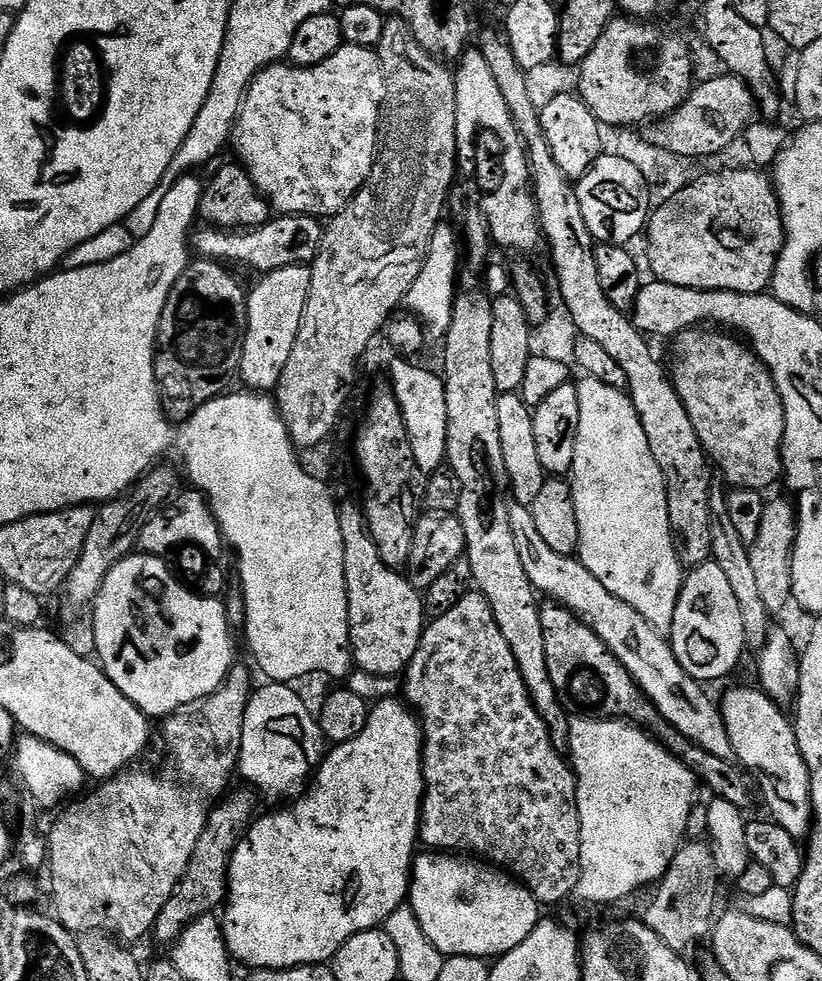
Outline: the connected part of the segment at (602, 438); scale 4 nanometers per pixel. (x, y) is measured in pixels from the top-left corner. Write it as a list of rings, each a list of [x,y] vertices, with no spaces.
[[[584,378],[581,381],[576,384],[578,434],[576,435],[574,462],[570,473],[574,510],[578,514],[578,534],[580,535],[578,559],[586,566],[586,570],[590,570],[590,574],[594,574],[594,578],[598,578],[598,582],[602,582],[602,586],[606,586],[606,590],[610,590],[610,594],[614,594],[614,598],[622,598],[622,602],[634,606],[634,610],[638,610],[638,614],[642,614],[642,618],[646,618],[646,622],[650,622],[650,626],[654,626],[657,632],[667,633],[674,622],[674,610],[678,606],[680,588],[684,585],[686,572],[679,563],[668,564],[668,556],[670,560],[670,514],[668,513],[666,482],[662,478],[662,470],[658,470],[658,462],[654,462],[654,454],[650,454],[650,442],[646,442],[646,434],[642,431],[642,422],[638,422],[638,410],[634,410],[632,399],[628,397],[627,391],[614,386],[606,386],[606,382],[597,380]]]

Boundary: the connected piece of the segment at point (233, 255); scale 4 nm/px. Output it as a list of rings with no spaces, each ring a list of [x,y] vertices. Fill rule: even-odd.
[[[276,214],[261,228],[225,230],[204,226],[201,229],[201,232],[197,231],[190,240],[197,257],[223,262],[228,266],[232,266],[232,263],[241,264],[244,268],[253,268],[256,274],[263,274],[278,270],[282,266],[311,265],[320,253],[325,225],[315,216]]]

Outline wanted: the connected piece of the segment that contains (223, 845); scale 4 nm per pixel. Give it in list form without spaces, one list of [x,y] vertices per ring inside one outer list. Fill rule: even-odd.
[[[240,786],[237,792],[229,791],[226,799],[209,811],[207,826],[203,828],[202,837],[198,838],[198,843],[194,846],[190,862],[187,863],[186,874],[180,880],[176,893],[168,899],[166,906],[162,906],[162,914],[158,914],[156,919],[154,937],[156,936],[158,943],[171,945],[180,937],[182,930],[190,926],[190,922],[194,922],[200,916],[215,913],[225,903],[228,867],[240,837],[248,831],[257,815],[256,800],[258,801],[258,796],[255,791]]]

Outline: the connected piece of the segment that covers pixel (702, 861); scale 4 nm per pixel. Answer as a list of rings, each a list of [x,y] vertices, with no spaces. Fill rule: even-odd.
[[[685,843],[676,851],[676,856],[670,862],[670,866],[664,871],[664,877],[655,885],[656,897],[648,904],[648,909],[642,913],[644,923],[670,946],[670,950],[681,954],[687,953],[687,948],[692,948],[700,939],[709,935],[710,929],[714,924],[714,915],[712,911],[716,908],[716,880],[718,873],[716,863],[712,857],[712,849],[707,843],[688,844]]]

